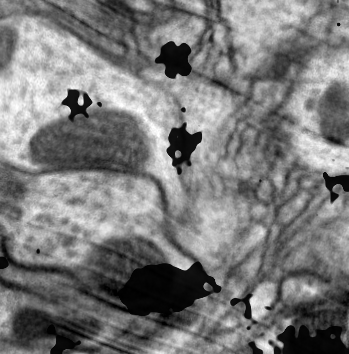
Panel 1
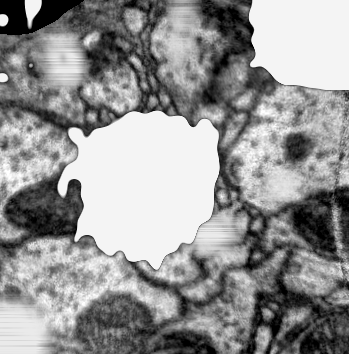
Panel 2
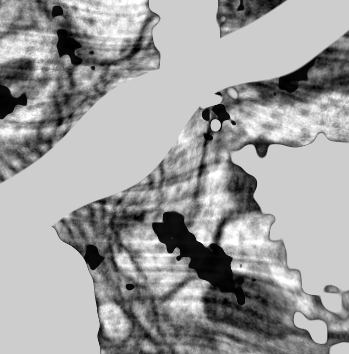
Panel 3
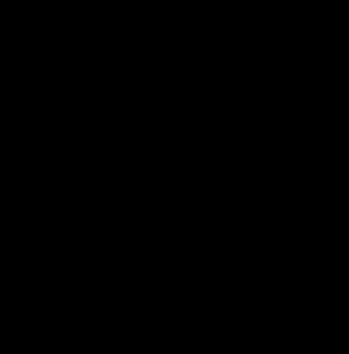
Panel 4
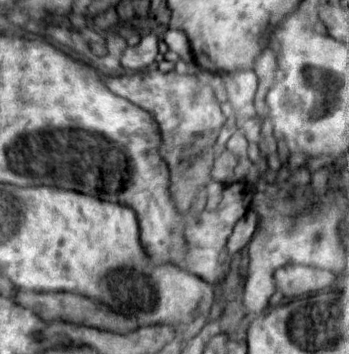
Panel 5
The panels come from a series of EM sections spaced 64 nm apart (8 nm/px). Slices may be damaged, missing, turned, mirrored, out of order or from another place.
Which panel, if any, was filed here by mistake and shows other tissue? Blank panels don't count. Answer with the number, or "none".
none

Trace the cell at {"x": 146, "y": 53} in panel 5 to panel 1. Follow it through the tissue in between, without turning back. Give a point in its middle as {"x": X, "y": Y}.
{"x": 177, "y": 36}

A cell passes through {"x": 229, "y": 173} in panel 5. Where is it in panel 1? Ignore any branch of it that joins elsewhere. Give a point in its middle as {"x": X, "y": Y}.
{"x": 227, "y": 168}

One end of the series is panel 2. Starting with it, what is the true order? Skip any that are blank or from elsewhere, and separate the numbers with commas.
2, 1, 3, 5

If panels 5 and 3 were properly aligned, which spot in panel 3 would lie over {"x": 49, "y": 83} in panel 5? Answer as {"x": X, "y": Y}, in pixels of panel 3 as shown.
{"x": 317, "y": 122}

